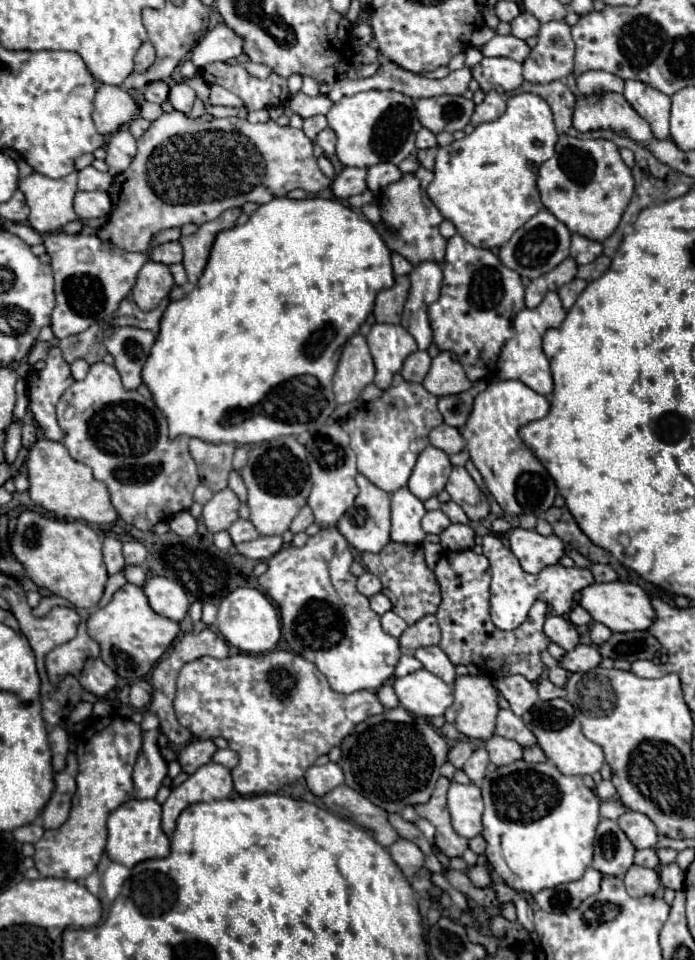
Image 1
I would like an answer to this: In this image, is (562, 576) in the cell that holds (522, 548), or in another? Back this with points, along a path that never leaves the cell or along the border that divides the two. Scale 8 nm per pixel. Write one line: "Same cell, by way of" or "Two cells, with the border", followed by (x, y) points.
Two cells, with the border (506, 541), (511, 545), (513, 555), (519, 560), (521, 567), (527, 573), (537, 574), (545, 567), (549, 567), (549, 565), (559, 564)

